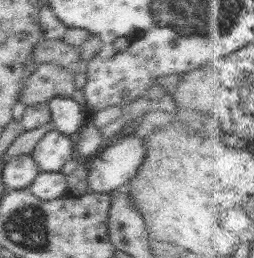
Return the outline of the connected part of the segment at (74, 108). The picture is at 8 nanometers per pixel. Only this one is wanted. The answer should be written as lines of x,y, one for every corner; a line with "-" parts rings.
59,95
53,97
49,104
55,129
63,135
75,137
86,117
86,107
80,97

